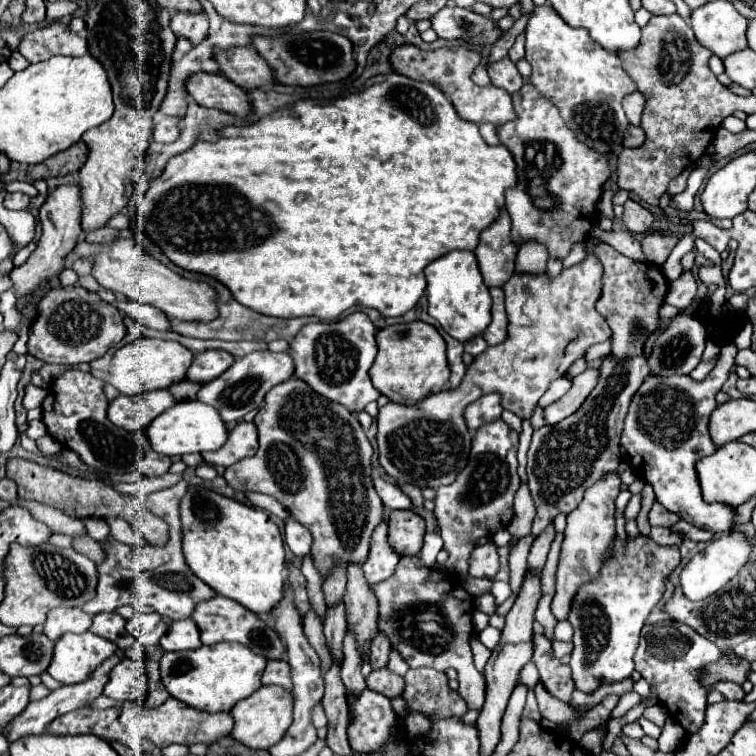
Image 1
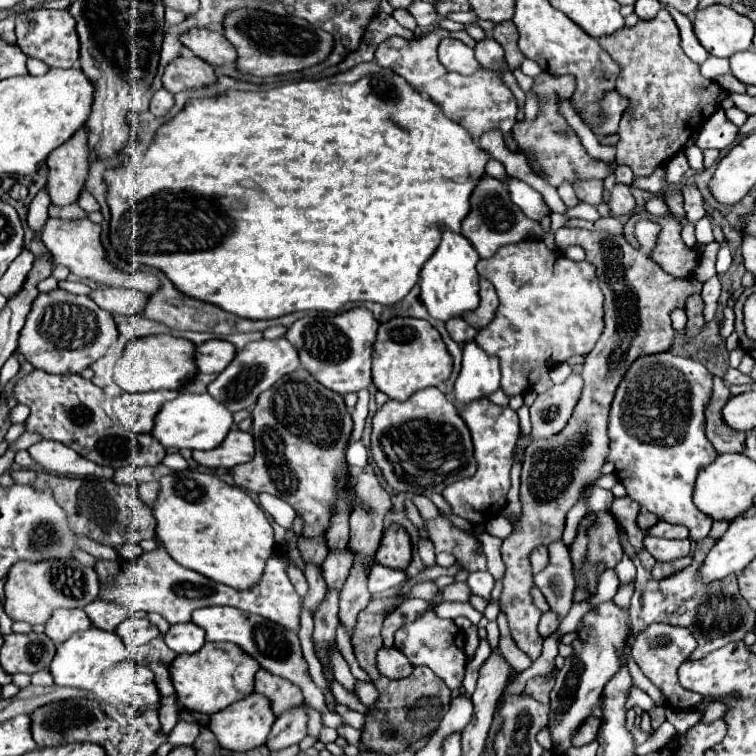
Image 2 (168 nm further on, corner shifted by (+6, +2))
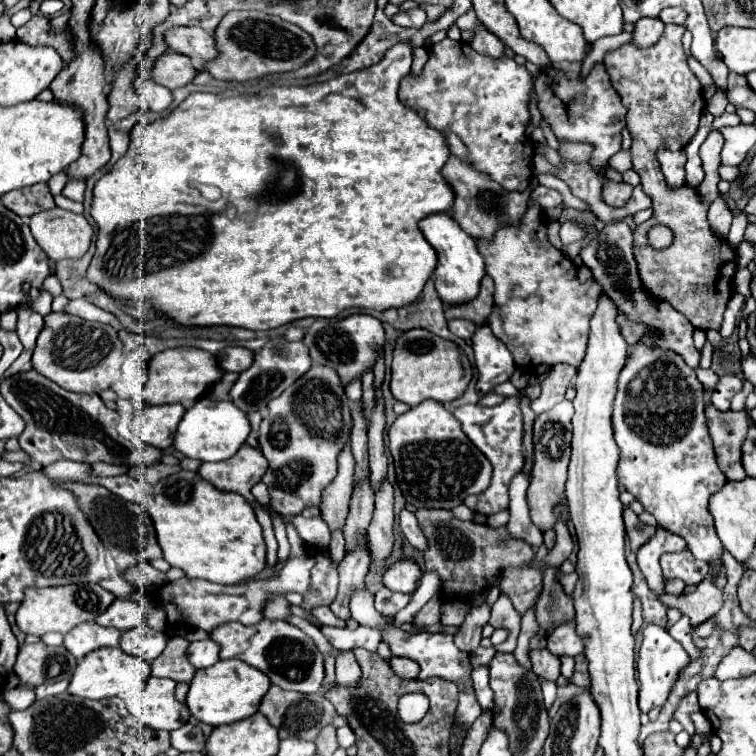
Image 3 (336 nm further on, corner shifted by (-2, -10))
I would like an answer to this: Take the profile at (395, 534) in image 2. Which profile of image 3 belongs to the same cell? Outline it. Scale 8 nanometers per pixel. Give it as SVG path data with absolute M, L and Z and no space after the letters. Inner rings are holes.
M400 558L394 564L390 564L390 568L386 570L384 586L394 592L410 594L420 584L420 576L422 576L422 570L414 558Z

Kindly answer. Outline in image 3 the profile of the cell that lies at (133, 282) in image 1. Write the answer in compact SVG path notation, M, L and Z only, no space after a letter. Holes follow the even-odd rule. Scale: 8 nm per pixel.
M54 208L30 218L30 230L50 260L82 258L92 242L94 228L84 216Z

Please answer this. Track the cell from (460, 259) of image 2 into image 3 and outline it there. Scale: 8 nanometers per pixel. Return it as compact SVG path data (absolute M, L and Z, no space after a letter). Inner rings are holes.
M446 214L428 216L420 222L420 230L424 232L424 238L432 244L432 248L438 254L438 266L434 270L434 284L440 300L444 306L458 306L474 300L480 294L480 282L486 276L484 260L476 248L474 238L470 238L458 224Z

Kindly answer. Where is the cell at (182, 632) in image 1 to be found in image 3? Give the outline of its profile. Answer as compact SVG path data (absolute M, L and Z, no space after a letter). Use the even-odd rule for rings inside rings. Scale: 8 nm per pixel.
M198 640L198 642L190 642L188 646L188 660L194 668L208 668L212 664L216 664L218 658L218 644L214 640Z

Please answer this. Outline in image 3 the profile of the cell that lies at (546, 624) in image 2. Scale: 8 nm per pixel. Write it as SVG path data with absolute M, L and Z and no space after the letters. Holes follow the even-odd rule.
M534 650L530 654L530 660L538 676L544 676L546 680L556 680L560 676L560 658L556 654L548 650Z

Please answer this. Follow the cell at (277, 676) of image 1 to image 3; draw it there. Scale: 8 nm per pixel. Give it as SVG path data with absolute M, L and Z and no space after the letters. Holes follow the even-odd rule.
M270 686L270 690L266 692L266 696L260 702L260 712L270 720L272 726L278 728L280 738L298 736L304 740L314 740L316 734L320 732L320 728L324 728L326 724L334 724L334 726L346 724L346 722L342 722L342 716L336 714L332 704L322 694L286 692L280 686Z

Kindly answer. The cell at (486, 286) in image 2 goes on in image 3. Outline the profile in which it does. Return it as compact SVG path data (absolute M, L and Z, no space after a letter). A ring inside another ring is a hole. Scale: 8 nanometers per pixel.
M484 276L480 284L480 296L468 304L460 304L460 308L446 308L446 318L466 318L474 322L476 326L484 326L488 322L488 316L494 308L494 282L490 276Z

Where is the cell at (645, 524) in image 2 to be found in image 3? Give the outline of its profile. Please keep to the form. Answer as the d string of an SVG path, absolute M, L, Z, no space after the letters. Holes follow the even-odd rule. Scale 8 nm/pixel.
M624 510L624 522L626 522L626 534L630 538L630 546L634 552L638 552L638 548L644 546L656 534L656 528L638 522L638 516L632 510Z

